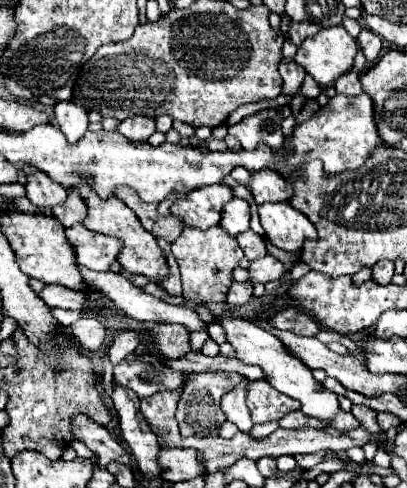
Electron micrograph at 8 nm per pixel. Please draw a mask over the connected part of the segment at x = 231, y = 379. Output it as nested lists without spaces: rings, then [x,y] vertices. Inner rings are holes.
[[[201,372],[188,375],[184,383],[184,393],[178,403],[176,421],[182,437],[214,437],[218,435],[220,423],[226,419],[220,409],[220,397],[234,389],[244,377],[238,373]]]

